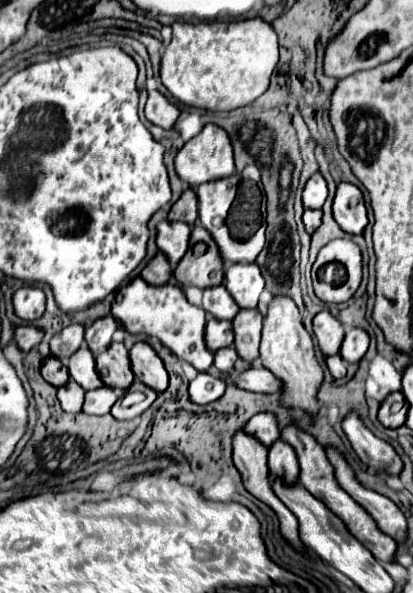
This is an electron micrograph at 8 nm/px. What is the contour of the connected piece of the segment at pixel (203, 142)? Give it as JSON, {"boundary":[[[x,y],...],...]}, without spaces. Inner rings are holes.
{"boundary":[[[208,123],[196,137],[192,137],[178,151],[174,163],[176,163],[178,177],[184,179],[190,187],[198,187],[200,183],[208,183],[208,181],[216,181],[226,175],[232,175],[234,173],[234,157],[232,157],[232,143],[230,143],[228,133],[222,127]]]}

